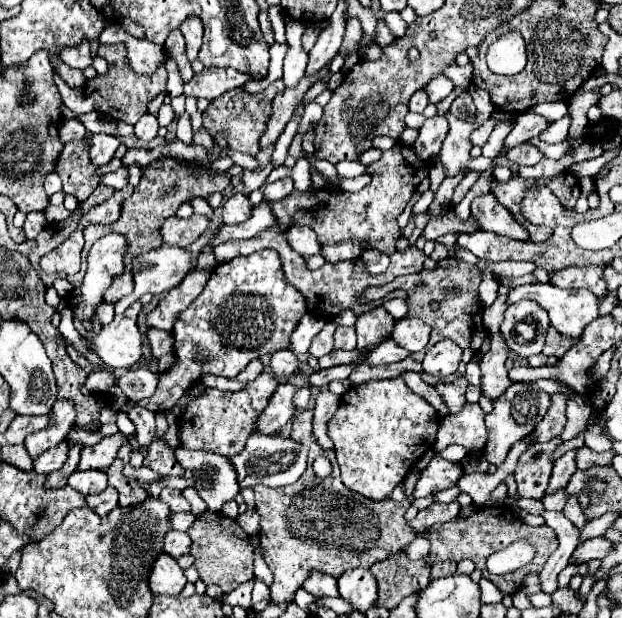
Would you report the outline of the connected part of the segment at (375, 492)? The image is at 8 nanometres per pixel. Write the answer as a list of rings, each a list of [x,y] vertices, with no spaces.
[[[400,377],[368,381],[358,387],[350,387],[350,391],[342,395],[340,409],[328,421],[328,435],[334,441],[334,451],[342,469],[342,481],[352,491],[368,499],[378,499],[378,501],[386,499],[394,489],[394,485],[398,485],[406,477],[406,473],[414,467],[420,455],[432,449],[436,441],[438,425],[440,425],[440,415],[436,415],[436,409],[426,399],[412,393]]]

